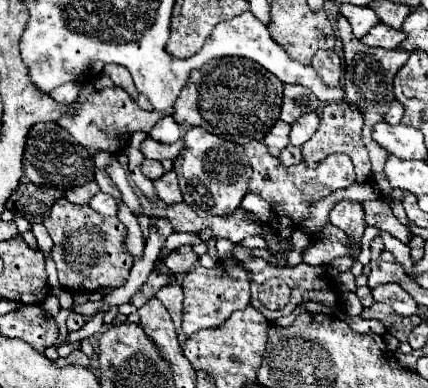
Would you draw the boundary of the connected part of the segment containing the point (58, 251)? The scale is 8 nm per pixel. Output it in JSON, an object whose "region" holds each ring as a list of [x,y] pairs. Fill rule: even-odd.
{"region":[[[58,198],[52,204],[48,218],[44,218],[44,226],[54,240],[52,258],[62,288],[92,292],[96,288],[118,288],[126,282],[134,260],[124,246],[126,226],[118,216],[102,216],[90,206],[78,206],[66,198]]]}

